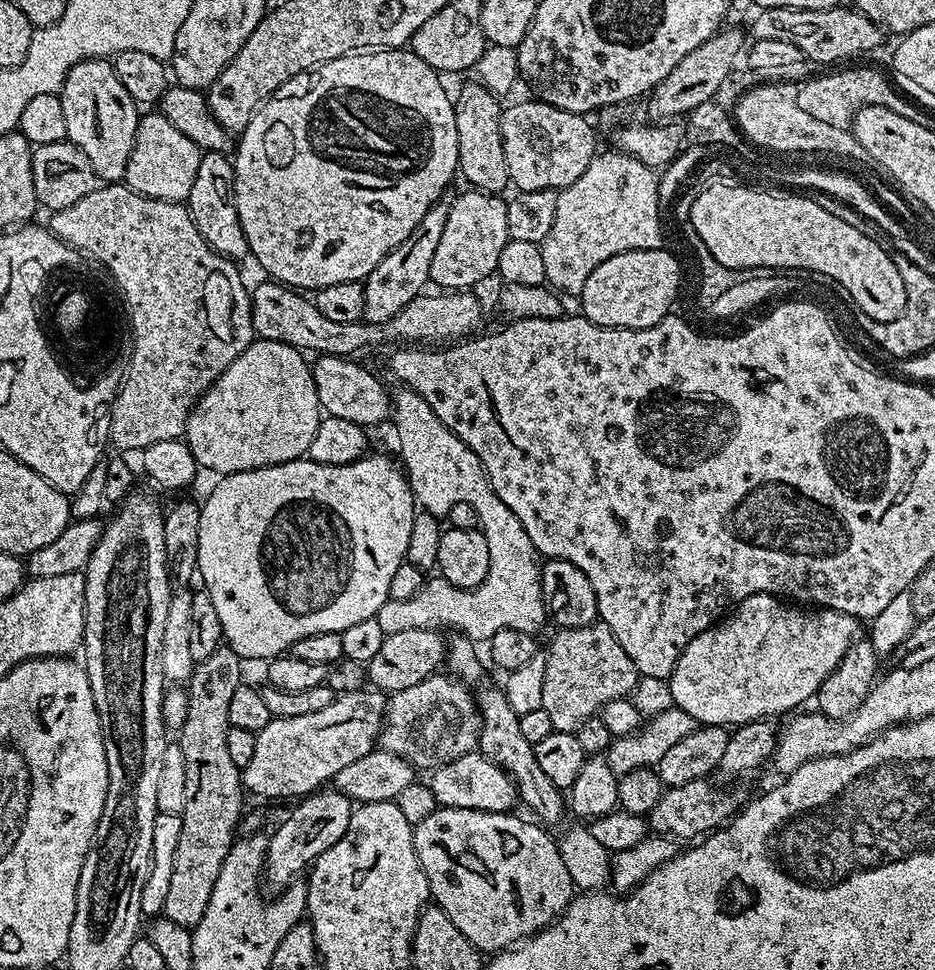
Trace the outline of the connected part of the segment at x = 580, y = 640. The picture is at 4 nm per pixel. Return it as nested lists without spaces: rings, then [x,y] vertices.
[[[601,620],[590,626],[562,628],[554,634],[544,656],[546,669],[545,681],[542,682],[542,708],[549,715],[555,731],[573,732],[591,715],[597,715],[606,702],[627,697],[636,688],[640,675],[622,644],[614,637],[614,632]]]

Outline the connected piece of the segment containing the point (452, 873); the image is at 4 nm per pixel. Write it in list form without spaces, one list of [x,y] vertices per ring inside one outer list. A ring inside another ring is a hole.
[[[438,806],[430,818],[422,818],[412,829],[414,838],[414,850],[418,854],[418,862],[422,862],[422,870],[428,879],[428,890],[435,907],[442,909],[446,918],[466,934],[466,938],[475,948],[479,948],[481,953],[495,954],[503,952],[505,948],[511,948],[520,943],[521,940],[528,939],[529,936],[539,932],[540,929],[548,927],[557,916],[564,914],[565,908],[572,901],[574,889],[572,879],[566,870],[566,862],[562,862],[559,843],[547,836],[545,829],[539,823],[531,819],[523,820],[520,816],[512,816],[511,811],[507,812],[483,812],[482,810],[466,810],[465,808],[446,808]]]

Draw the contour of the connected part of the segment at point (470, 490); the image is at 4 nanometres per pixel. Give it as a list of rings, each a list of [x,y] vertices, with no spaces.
[[[407,386],[393,391],[391,423],[396,423],[396,444],[400,447],[399,463],[417,505],[432,516],[447,517],[450,506],[470,502],[476,511],[476,523],[490,546],[490,570],[486,578],[473,588],[459,588],[446,582],[439,574],[429,575],[418,594],[401,601],[388,599],[378,606],[375,619],[385,636],[399,634],[402,630],[441,629],[444,625],[473,642],[486,642],[498,630],[522,630],[533,634],[546,624],[542,582],[541,557],[530,542],[530,534],[522,530],[522,522],[514,518],[514,510],[498,498],[488,481],[482,462],[462,438],[458,438],[430,410],[430,402]]]

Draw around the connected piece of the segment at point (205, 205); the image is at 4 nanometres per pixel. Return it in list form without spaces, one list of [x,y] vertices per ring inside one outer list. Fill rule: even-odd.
[[[204,152],[198,162],[198,174],[194,177],[194,186],[190,186],[190,194],[186,201],[188,213],[194,218],[194,226],[198,226],[198,234],[206,238],[206,242],[215,252],[225,256],[227,260],[243,262],[249,259],[246,234],[242,230],[242,222],[238,222],[238,206],[236,205],[236,169],[233,161],[222,152]]]

